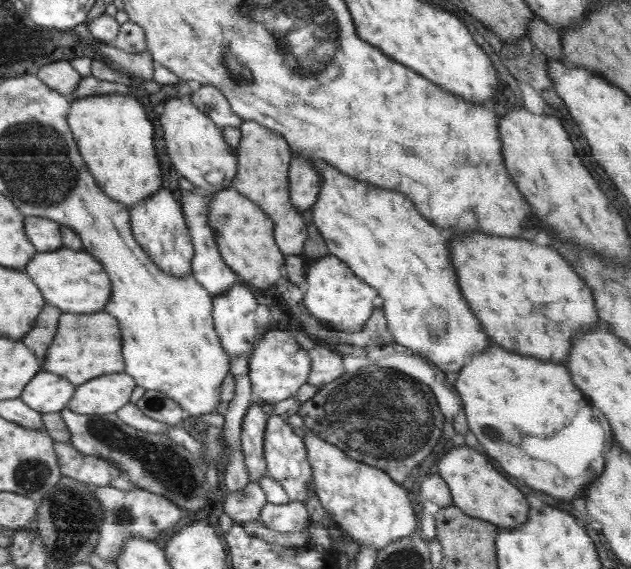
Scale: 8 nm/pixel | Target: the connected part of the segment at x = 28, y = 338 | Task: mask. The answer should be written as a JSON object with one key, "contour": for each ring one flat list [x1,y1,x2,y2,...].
{"contour":[[53,305,45,307,45,315,37,319,37,327,29,331,29,335,24,335,22,342,37,356,39,362,43,361,47,347,51,345,55,331,57,331,57,321,61,317,61,311]]}

